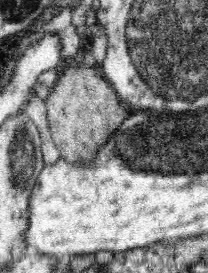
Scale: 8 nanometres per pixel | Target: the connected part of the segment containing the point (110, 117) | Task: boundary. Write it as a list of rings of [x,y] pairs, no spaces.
[[[74,62],[62,72],[62,78],[45,100],[53,141],[59,148],[61,158],[68,160],[68,163],[90,163],[96,150],[108,142],[108,138],[131,113],[118,99],[112,85],[100,74],[101,68],[84,68],[80,62]]]

